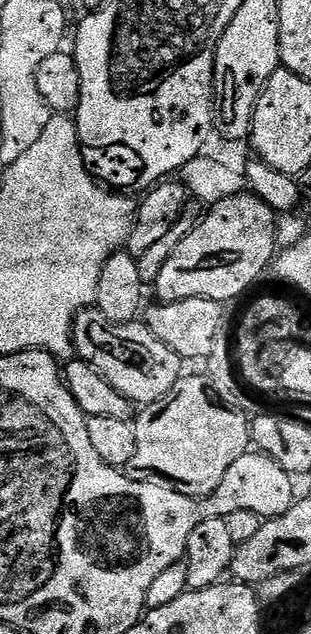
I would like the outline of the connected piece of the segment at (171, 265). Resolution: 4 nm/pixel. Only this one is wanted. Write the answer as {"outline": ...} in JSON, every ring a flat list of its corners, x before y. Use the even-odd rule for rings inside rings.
{"outline":[[248,190,211,205,196,228,178,242,174,254,166,258,154,285,155,299,166,304,186,298,238,299,267,268,269,271,277,255,276,218,277,213]]}

